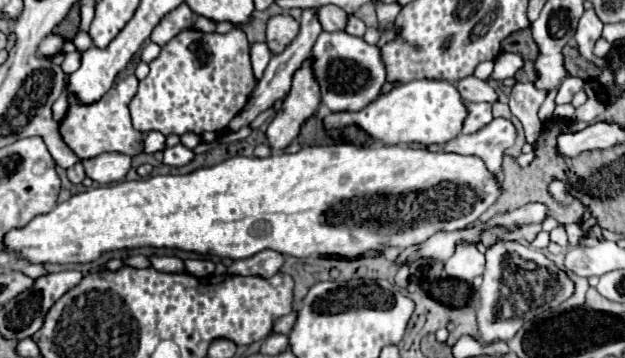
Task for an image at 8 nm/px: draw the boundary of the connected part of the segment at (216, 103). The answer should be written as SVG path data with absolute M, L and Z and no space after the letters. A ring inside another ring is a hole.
M234 27L230 33L218 35L188 29L164 47L168 47L164 57L150 63L150 73L140 81L138 93L130 103L134 127L142 133L162 131L164 135L184 135L188 131L202 135L226 127L256 87L244 31ZM160 97L170 113L160 113Z

